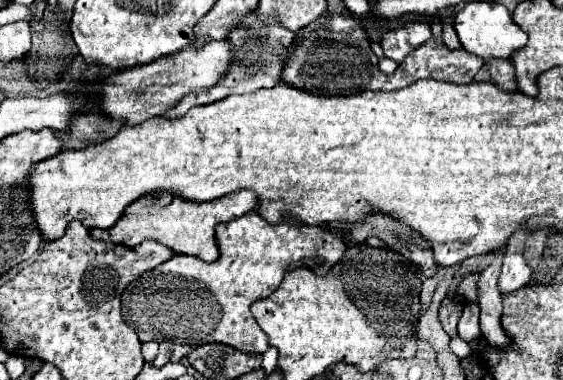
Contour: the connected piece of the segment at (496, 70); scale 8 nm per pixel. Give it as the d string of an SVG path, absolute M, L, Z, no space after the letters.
M490 59L486 61L486 69L490 71L492 81L506 89L506 91L516 91L516 77L514 77L514 65L508 59Z

